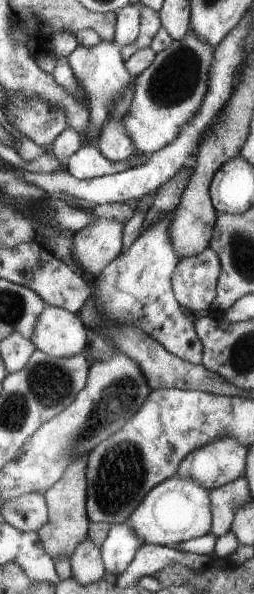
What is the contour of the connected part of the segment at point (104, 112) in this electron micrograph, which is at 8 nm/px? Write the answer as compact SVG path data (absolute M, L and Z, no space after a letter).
M114 40L99 42L91 48L76 44L73 52L66 56L69 66L73 70L73 78L77 80L77 84L81 88L81 96L89 108L89 126L85 126L85 130L87 130L85 143L95 145L99 126L109 116L113 102L121 96L121 92L127 88L129 82L134 82L134 77L123 68L123 60L119 54L120 47L120 44L117 44Z

